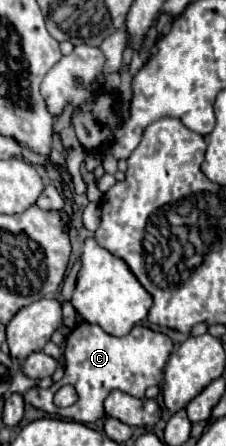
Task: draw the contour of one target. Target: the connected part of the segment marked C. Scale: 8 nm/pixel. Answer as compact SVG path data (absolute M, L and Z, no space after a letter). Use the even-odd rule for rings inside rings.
M80 323L72 329L72 333L66 339L64 377L48 389L30 387L24 395L24 399L32 407L42 409L50 415L58 415L62 419L72 419L72 421L86 423L86 425L96 423L98 419L102 419L106 415L102 403L110 391L120 389L132 397L142 399L144 391L148 387L160 385L164 379L164 365L166 365L172 349L174 349L174 345L172 345L172 339L168 335L164 335L160 331L152 331L150 327L144 327L144 325L136 325L124 337L114 337L114 335L104 333L98 325ZM68 383L74 385L74 389L78 393L78 401L72 407L60 409L52 403L52 397L62 385L68 385Z

